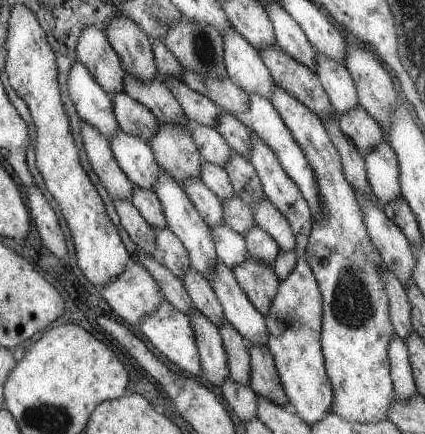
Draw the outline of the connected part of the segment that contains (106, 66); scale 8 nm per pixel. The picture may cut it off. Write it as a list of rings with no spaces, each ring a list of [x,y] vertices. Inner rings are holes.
[[[96,26],[84,28],[76,46],[77,60],[112,97],[124,91],[125,72],[107,36]]]

